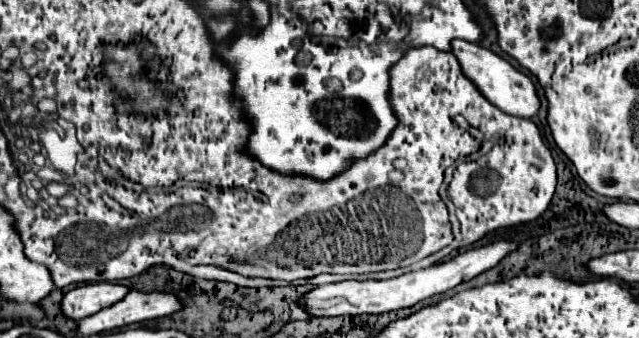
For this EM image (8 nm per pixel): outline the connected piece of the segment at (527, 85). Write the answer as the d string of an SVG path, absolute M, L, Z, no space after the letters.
M451 40L451 54L457 58L463 74L477 86L477 90L499 110L519 118L531 118L539 110L539 98L533 82L519 70L515 70L507 60L493 54L491 50L477 46L467 40Z

